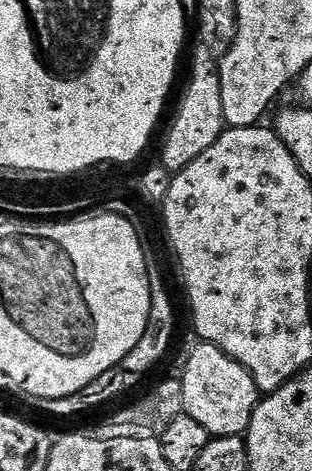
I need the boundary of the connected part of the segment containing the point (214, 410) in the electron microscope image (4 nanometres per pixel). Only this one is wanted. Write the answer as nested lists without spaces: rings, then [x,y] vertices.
[[[201,342],[190,352],[185,371],[179,374],[179,381],[183,388],[185,414],[203,424],[209,435],[236,438],[248,431],[253,410],[259,401],[259,391],[251,372],[247,372],[243,364],[227,356],[218,346]]]

